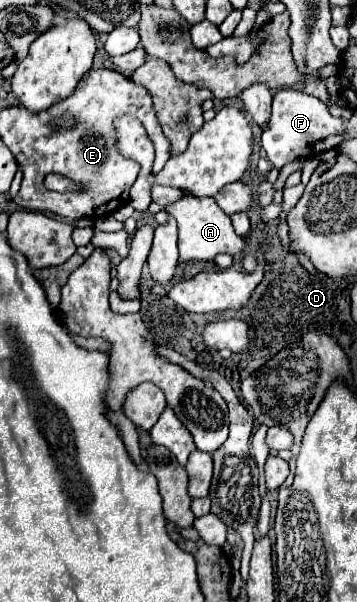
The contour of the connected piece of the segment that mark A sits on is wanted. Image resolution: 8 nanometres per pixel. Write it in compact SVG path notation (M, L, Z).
M183 195L179 201L165 205L165 211L175 217L179 225L179 260L178 266L184 267L187 261L213 261L217 253L229 253L237 255L245 249L245 239L241 239L231 225L231 219L227 213L221 211L221 207L211 197L193 197Z

